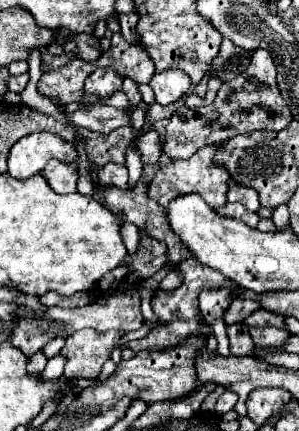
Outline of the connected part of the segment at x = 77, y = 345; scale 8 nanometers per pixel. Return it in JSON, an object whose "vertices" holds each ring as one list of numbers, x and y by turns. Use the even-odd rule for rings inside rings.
{"vertices":[[80,330,72,334,62,348,62,354,68,356,64,376,68,380,96,378,102,370,102,364,110,358,110,352,116,346,120,350,124,348,124,344,120,344,122,338,124,334,116,330,110,330,108,334,96,334,96,330]]}

